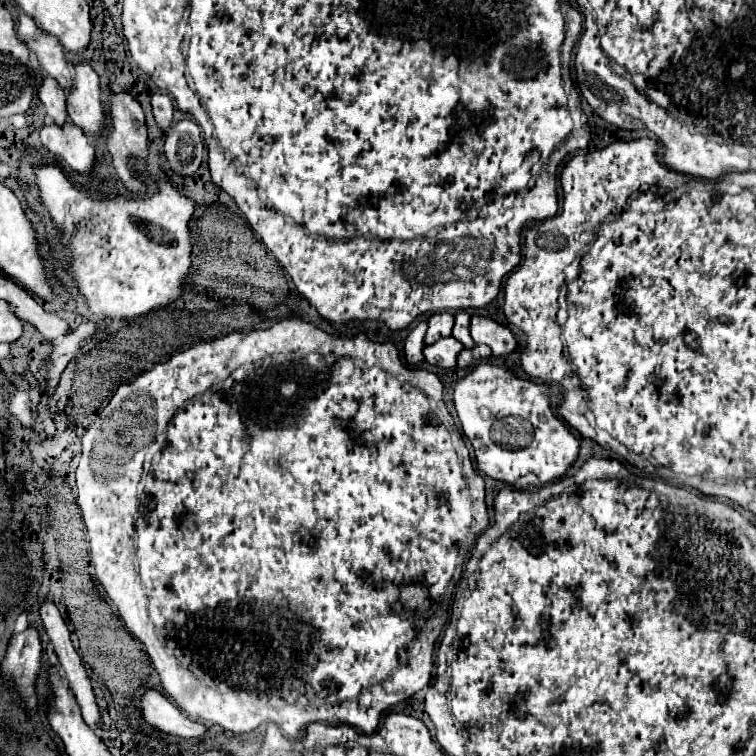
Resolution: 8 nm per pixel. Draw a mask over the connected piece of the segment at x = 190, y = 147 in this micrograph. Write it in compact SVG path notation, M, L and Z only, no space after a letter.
M183 118L171 124L165 138L165 156L177 174L193 174L199 170L203 158L203 136L199 124Z

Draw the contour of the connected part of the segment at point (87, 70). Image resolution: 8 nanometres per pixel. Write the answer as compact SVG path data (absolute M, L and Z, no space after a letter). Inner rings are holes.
M75 64L73 86L67 92L67 114L85 132L99 136L105 130L99 76L89 64Z

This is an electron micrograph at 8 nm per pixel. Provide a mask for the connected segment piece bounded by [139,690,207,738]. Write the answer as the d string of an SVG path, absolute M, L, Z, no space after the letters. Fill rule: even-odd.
M145 690L145 694L141 696L139 712L141 712L141 718L149 722L153 728L163 730L173 736L195 738L207 732L203 724L187 718L169 698L165 698L157 690Z

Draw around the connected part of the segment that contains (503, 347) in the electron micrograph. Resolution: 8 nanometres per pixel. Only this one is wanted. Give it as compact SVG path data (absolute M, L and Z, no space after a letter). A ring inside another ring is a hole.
M471 316L469 332L471 332L471 338L475 340L475 344L487 344L495 356L511 354L517 348L517 342L515 342L515 336L511 334L511 330L497 324L491 318Z

